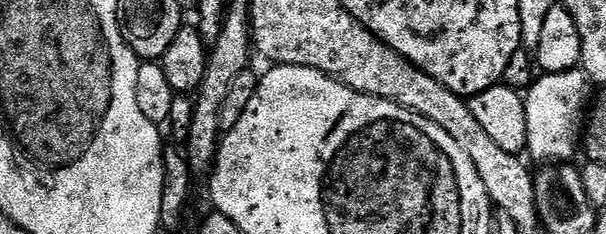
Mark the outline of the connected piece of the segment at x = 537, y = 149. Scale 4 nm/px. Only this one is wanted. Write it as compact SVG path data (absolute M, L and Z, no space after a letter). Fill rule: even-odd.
M583 69L567 70L557 74L541 73L533 81L526 91L524 107L526 108L526 132L528 133L527 153L533 154L540 162L548 162L551 158L564 158L560 160L572 160L578 154L578 143L582 138L582 127L586 122L586 111L590 106L590 94L588 98L588 86L590 79Z

